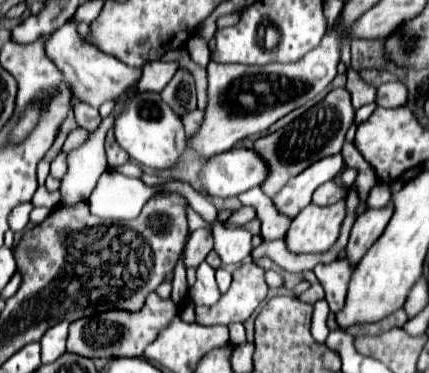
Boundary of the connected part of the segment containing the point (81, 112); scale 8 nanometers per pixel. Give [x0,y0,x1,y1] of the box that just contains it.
[74,100,102,130]

